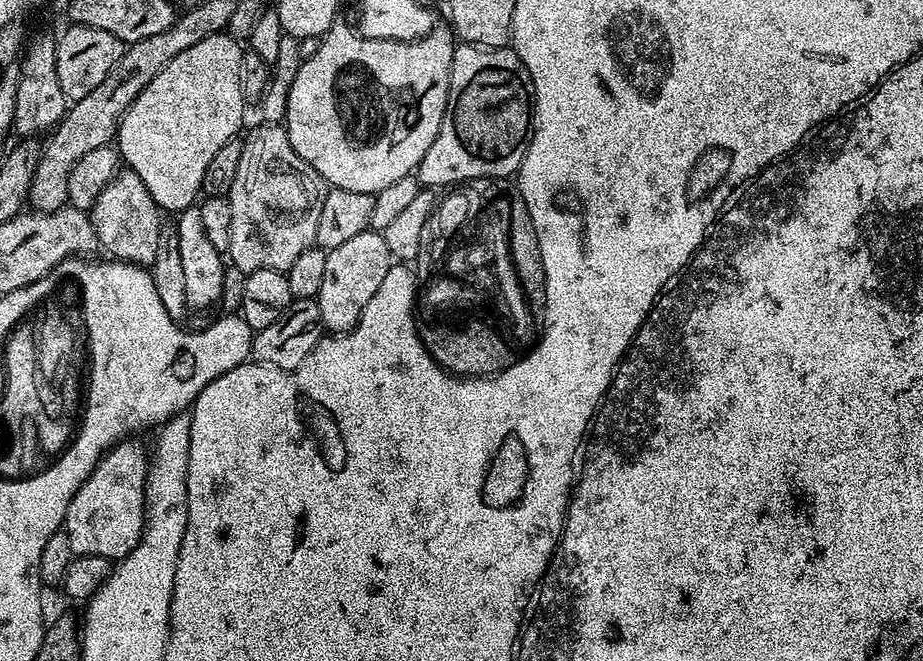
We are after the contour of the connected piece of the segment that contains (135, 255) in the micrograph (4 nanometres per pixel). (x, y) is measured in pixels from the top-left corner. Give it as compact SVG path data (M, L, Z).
M131 170L117 171L112 180L98 194L90 209L90 219L96 231L96 242L101 249L109 252L109 257L126 264L151 266L158 258L158 238L162 227L162 209L150 198L146 182Z

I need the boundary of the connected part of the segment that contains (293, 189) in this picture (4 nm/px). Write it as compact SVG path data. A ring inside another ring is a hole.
M263 122L257 125L248 137L243 137L244 149L239 159L238 172L227 192L230 202L230 246L226 256L246 274L254 270L287 273L294 258L298 258L302 250L315 245L326 182L320 177L318 170L314 170L314 166L310 166L310 162L306 162L306 158L302 158L298 150L294 150L294 146L290 146L287 127Z

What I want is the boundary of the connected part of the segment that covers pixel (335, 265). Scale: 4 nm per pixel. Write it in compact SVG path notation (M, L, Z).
M371 230L348 239L343 246L327 249L327 253L322 290L316 296L322 325L332 334L349 332L360 320L366 302L378 294L378 286L382 286L394 258L390 254L390 246L386 246L384 235Z

